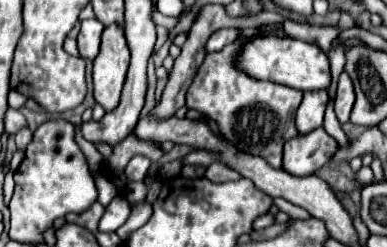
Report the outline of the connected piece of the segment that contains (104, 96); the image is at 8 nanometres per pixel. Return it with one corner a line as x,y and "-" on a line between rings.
121,26
103,30
101,52
93,64
93,96
109,112
119,104
119,94
129,66
129,48

